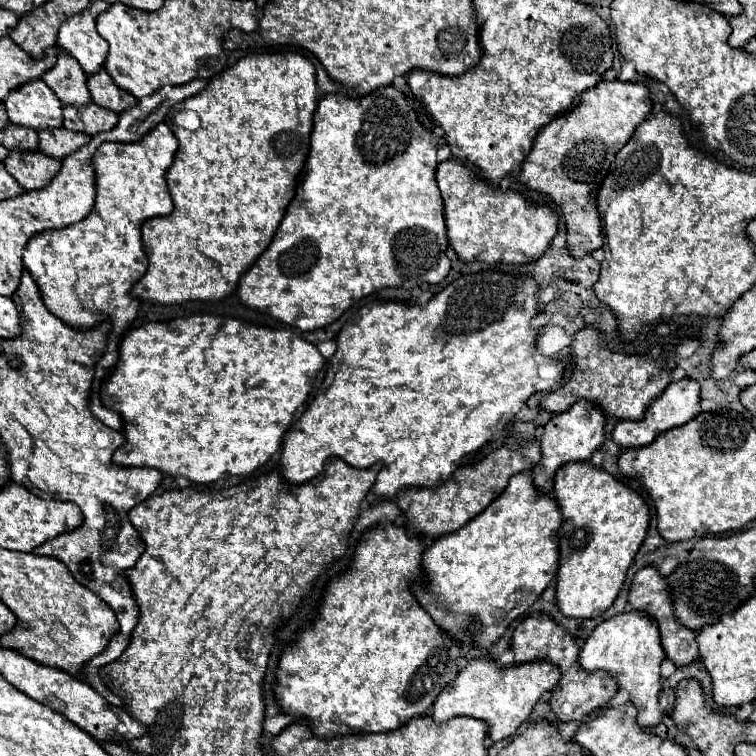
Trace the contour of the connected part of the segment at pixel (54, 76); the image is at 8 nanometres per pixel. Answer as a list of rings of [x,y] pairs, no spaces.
[[[56,48],[58,60],[42,76],[42,80],[52,88],[52,92],[64,102],[64,104],[88,104],[90,92],[86,88],[86,76],[80,72],[80,64],[72,60],[72,56],[64,56],[60,48]]]

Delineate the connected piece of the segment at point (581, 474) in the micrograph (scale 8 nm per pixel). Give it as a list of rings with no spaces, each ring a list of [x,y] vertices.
[[[590,462],[564,464],[554,478],[554,496],[562,512],[562,526],[558,530],[560,560],[558,560],[558,574],[556,574],[558,610],[568,618],[598,618],[616,600],[624,584],[628,566],[634,560],[636,550],[640,548],[646,536],[648,522],[650,522],[648,506],[634,490],[612,478],[608,472],[594,468]]]

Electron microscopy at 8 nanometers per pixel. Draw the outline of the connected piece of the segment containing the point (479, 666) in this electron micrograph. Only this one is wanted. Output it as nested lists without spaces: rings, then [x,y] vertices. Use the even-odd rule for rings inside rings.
[[[490,658],[472,660],[452,684],[448,684],[432,706],[434,722],[448,722],[456,716],[472,716],[488,726],[488,740],[492,744],[516,734],[520,724],[530,716],[534,704],[544,692],[550,692],[560,680],[560,670],[550,662],[514,664],[510,668],[496,668]]]

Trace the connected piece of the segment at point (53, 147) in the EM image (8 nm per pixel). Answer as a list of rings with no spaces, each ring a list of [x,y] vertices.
[[[64,126],[44,128],[38,132],[38,136],[40,136],[40,150],[58,160],[76,152],[90,140],[90,136],[84,136],[84,132],[68,132],[68,128]]]

